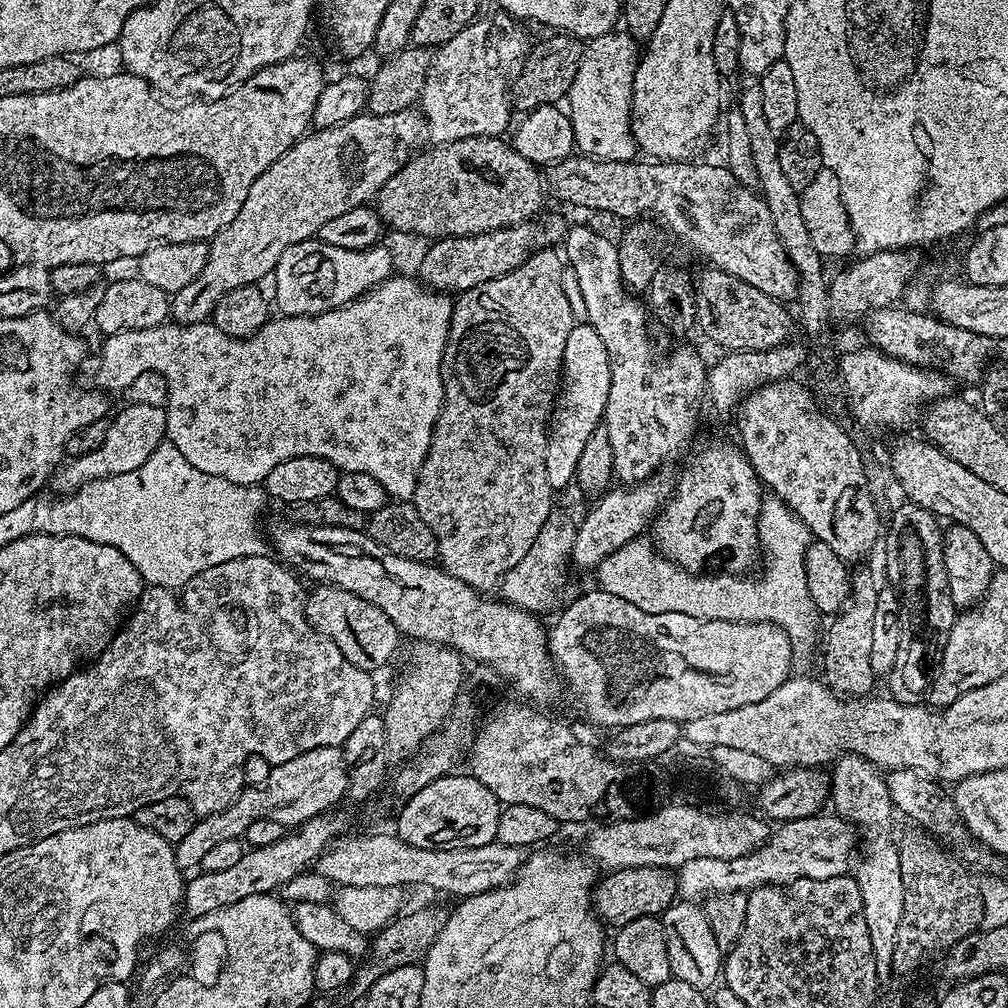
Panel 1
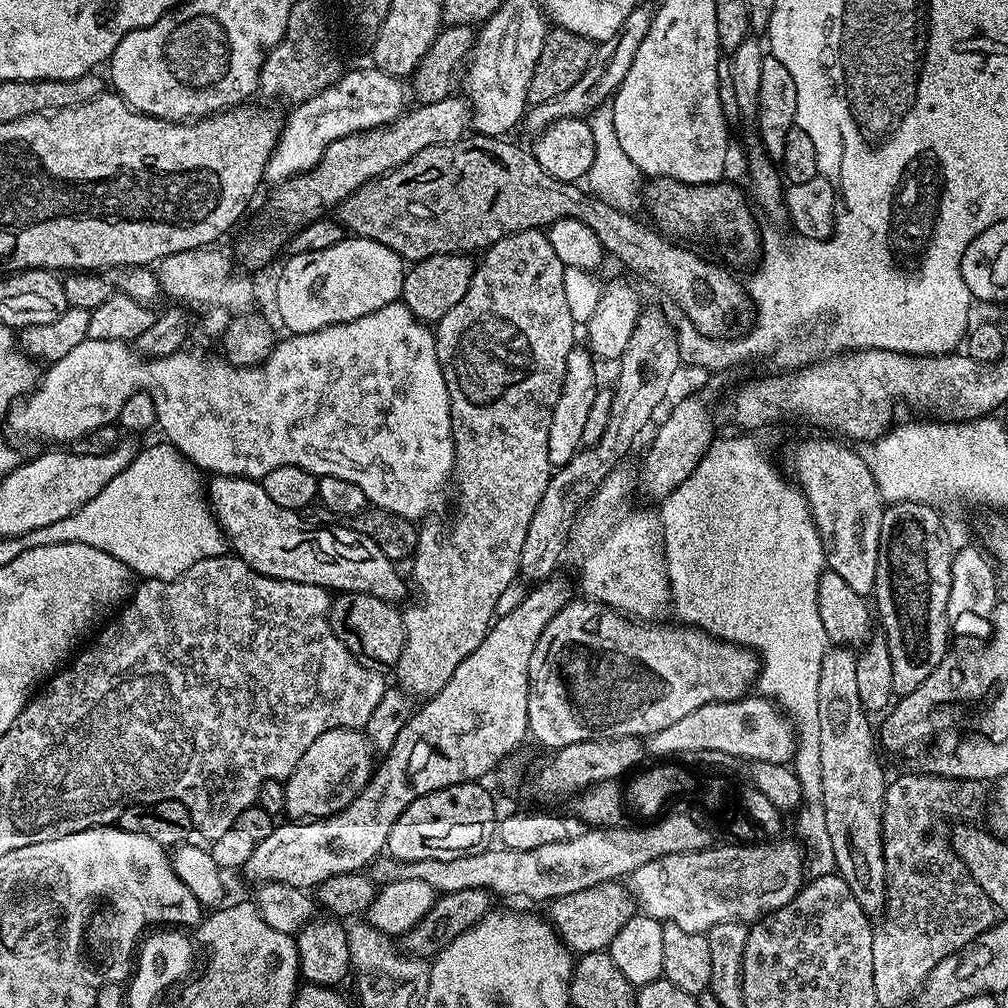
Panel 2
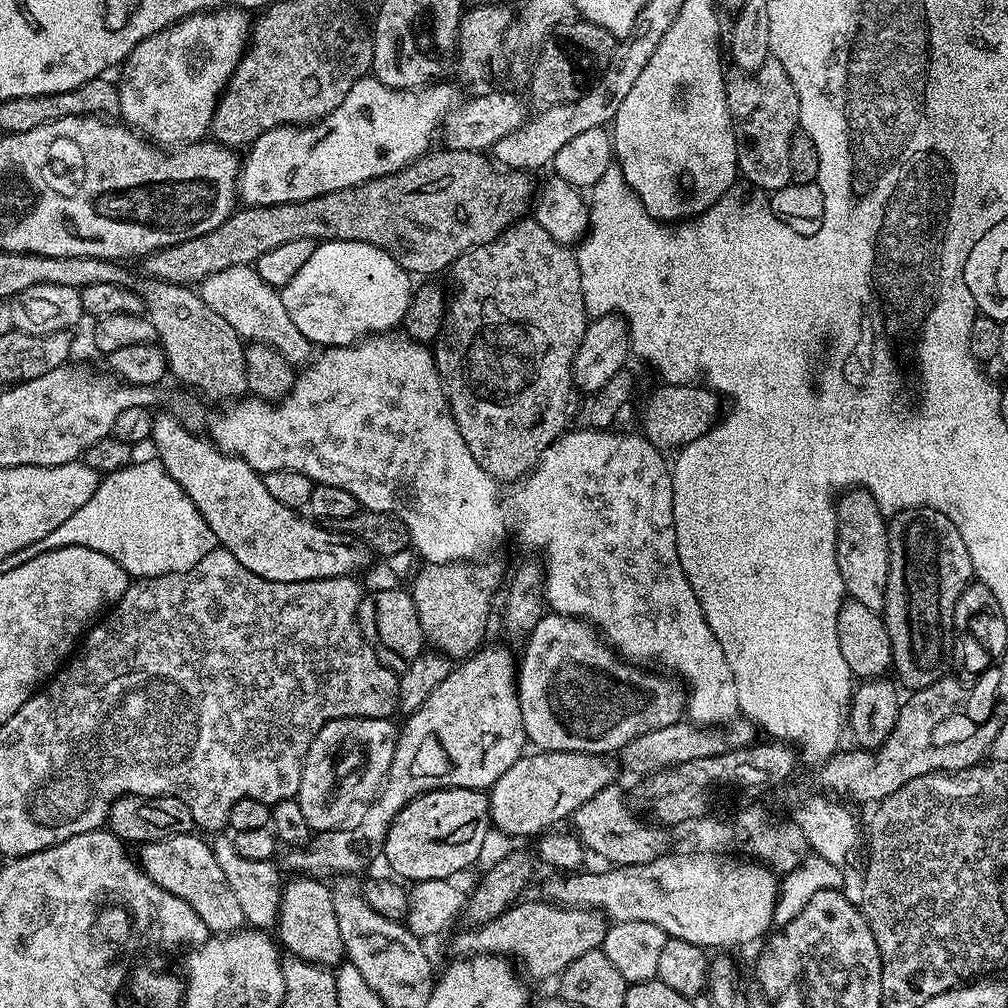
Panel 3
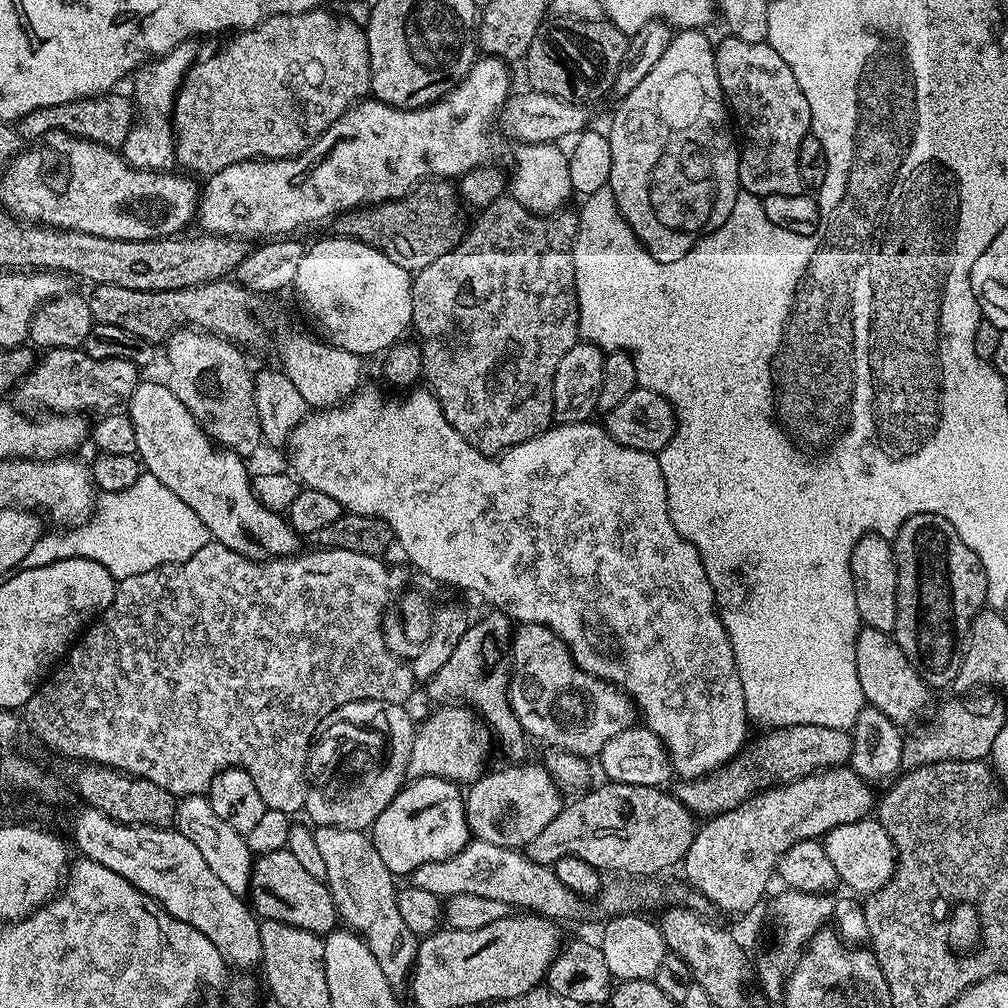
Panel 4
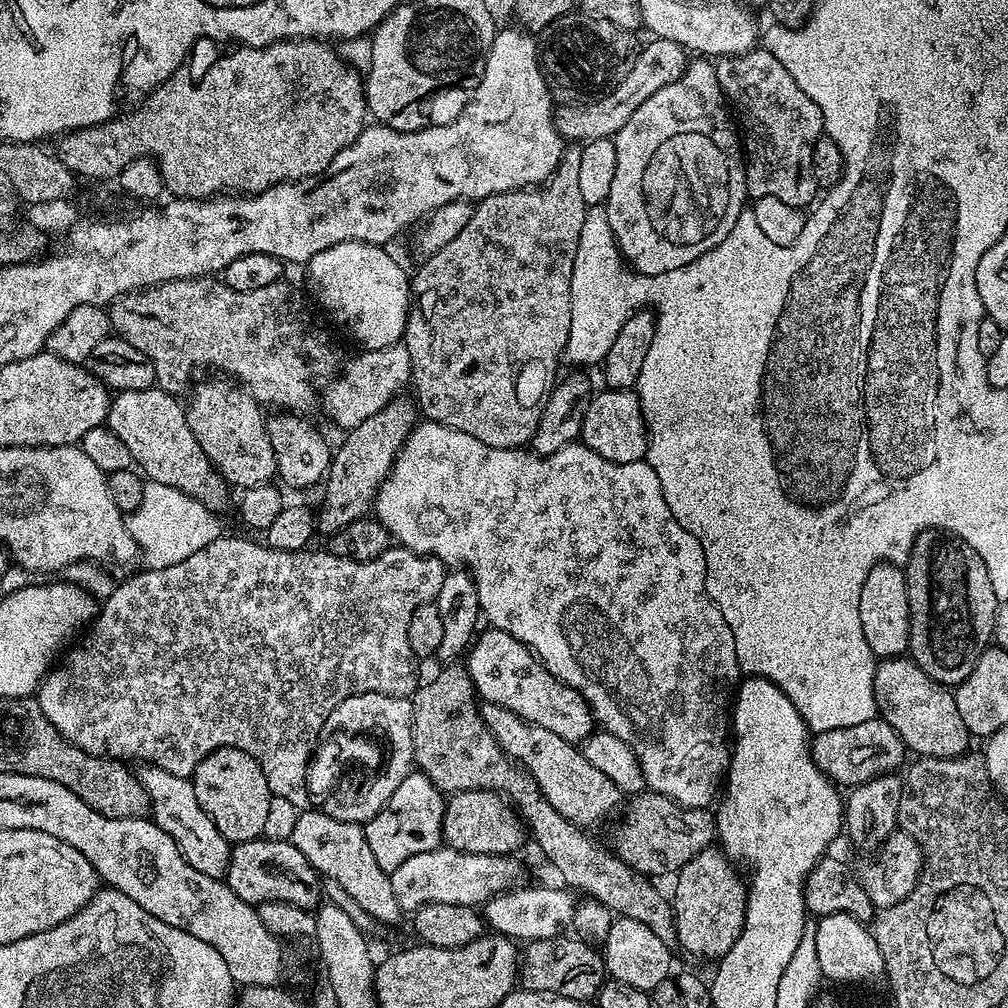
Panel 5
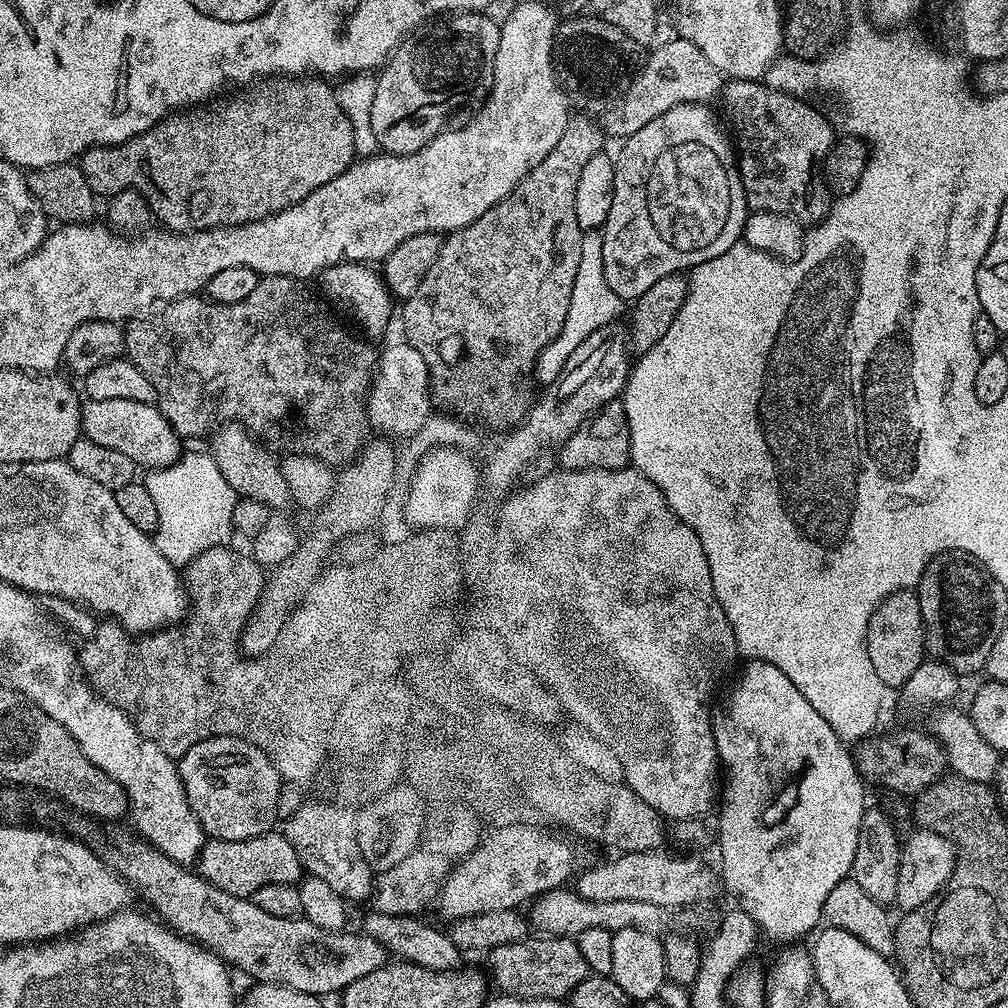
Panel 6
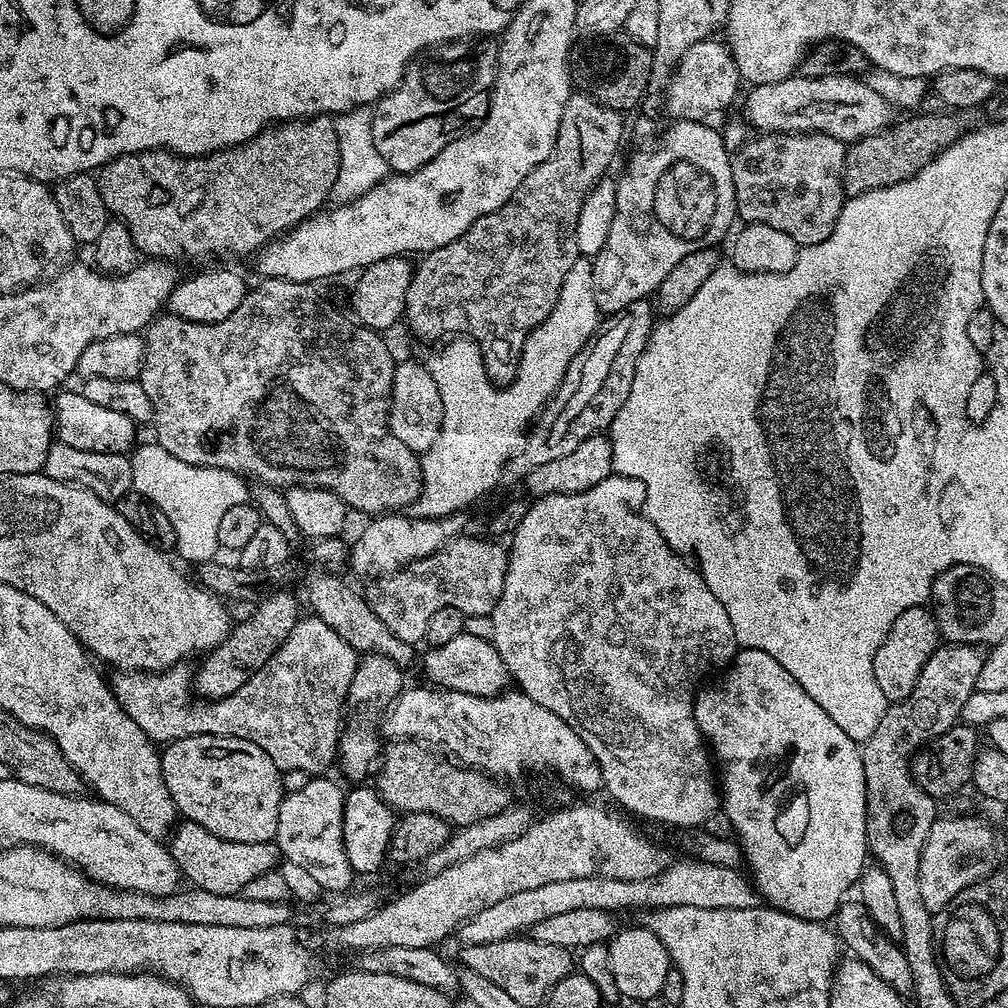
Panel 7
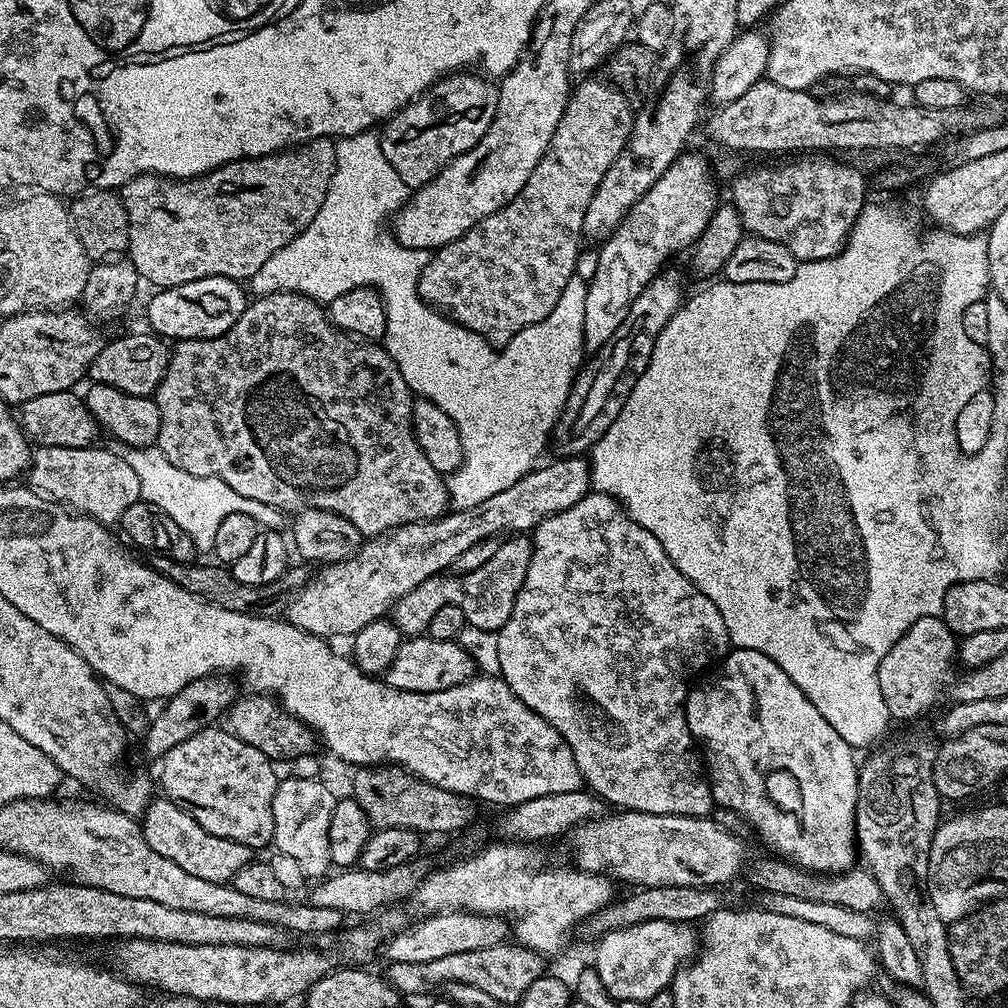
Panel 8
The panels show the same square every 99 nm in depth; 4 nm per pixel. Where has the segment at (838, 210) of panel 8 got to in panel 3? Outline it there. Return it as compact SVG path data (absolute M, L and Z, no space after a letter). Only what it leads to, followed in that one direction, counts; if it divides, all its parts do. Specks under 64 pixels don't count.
M769 58L756 72L745 74L733 71L725 79L724 89L732 128L736 132L736 167L739 175L753 189L761 188L765 194L782 190L792 183L790 138L794 138L800 128L800 103L794 82L790 82L790 74L782 70L777 60Z

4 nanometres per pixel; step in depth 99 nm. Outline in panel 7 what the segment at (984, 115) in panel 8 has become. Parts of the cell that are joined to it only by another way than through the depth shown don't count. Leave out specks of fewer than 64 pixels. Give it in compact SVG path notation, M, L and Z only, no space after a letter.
M793 74L785 78L782 82L770 82L769 84L758 84L751 89L752 93L748 96L748 101L745 102L744 108L746 119L752 127L757 128L760 132L821 132L827 136L833 136L845 142L853 140L861 140L875 132L885 131L893 123L892 112L894 113L893 105L886 102L886 98L882 98L882 94L878 94L876 90L869 86L867 79L857 78L855 76L801 76Z

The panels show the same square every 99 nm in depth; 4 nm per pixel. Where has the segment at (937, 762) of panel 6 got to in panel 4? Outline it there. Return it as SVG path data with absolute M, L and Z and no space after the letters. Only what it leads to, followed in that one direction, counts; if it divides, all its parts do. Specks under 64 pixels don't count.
M799 724L796 727L773 729L764 735L754 746L745 747L731 762L710 775L679 783L677 790L674 790L675 797L693 815L711 818L736 809L768 781L788 783L828 767L841 767L851 759L852 737L847 729Z

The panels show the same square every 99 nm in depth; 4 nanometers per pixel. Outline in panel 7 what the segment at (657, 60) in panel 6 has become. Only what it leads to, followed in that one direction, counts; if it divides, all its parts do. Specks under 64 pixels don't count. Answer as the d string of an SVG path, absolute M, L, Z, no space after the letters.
M709 38L690 46L686 54L676 63L672 78L667 85L668 112L673 121L707 121L715 112L724 112L736 100L742 81L740 71L732 57L732 49L727 43L719 44L716 38Z

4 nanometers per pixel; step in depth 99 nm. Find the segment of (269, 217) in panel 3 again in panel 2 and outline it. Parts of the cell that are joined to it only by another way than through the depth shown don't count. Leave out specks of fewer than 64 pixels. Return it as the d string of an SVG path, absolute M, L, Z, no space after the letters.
M469 134L453 144L426 146L426 150L418 150L418 154L414 154L414 158L402 166L366 182L349 194L338 205L339 223L353 237L382 242L382 246L390 246L390 250L394 250L394 254L401 256L405 262L415 262L443 252L480 254L510 234L518 234L522 230L544 230L556 220L574 218L586 222L590 230L598 234L598 242L602 242L605 253L618 256L626 267L653 280L662 291L674 296L681 310L688 315L685 316L687 323L695 326L704 336L728 338L753 323L754 305L745 285L739 284L726 269L702 260L686 248L679 248L676 245L679 243L669 242L659 231L656 233L642 221L635 220L635 215L610 206L589 194L579 183L546 174L546 170L538 166L538 158L527 147L519 148L510 141L498 136Z

